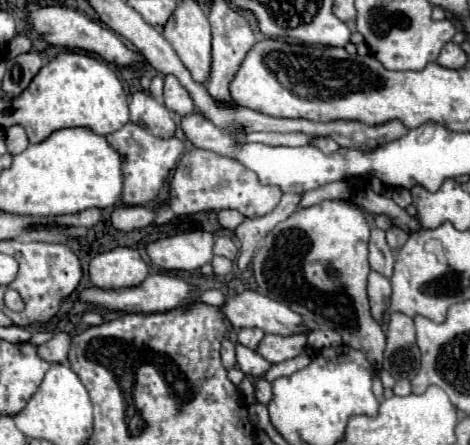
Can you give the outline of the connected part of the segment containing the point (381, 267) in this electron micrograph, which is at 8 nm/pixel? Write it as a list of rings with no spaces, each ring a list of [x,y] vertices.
[[[372,229],[370,235],[370,267],[378,273],[382,273],[384,277],[392,275],[394,269],[394,253],[386,243],[386,233],[382,229]]]

